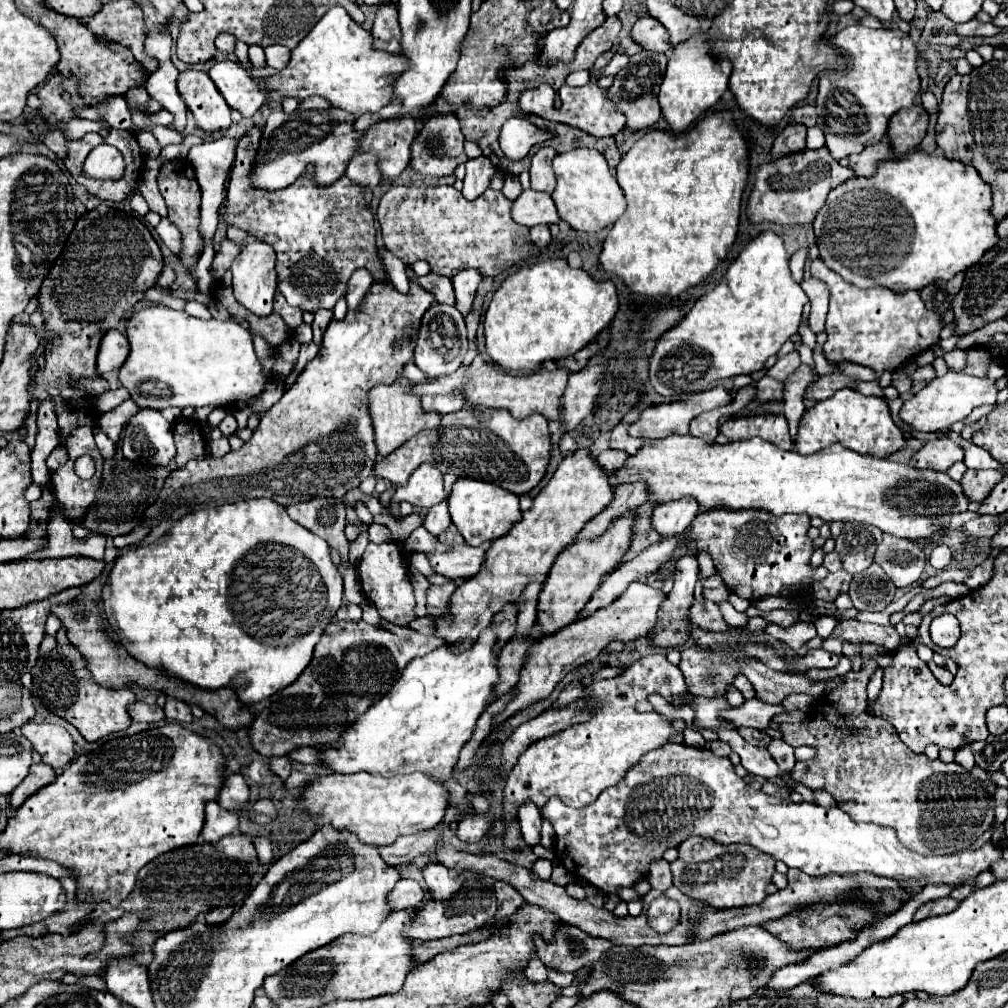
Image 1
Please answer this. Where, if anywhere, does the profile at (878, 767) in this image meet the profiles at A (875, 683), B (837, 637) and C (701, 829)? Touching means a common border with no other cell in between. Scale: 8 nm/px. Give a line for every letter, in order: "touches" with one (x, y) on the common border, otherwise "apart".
A: touches (867, 686)
B: touches (870, 642)
C: touches (897, 835)

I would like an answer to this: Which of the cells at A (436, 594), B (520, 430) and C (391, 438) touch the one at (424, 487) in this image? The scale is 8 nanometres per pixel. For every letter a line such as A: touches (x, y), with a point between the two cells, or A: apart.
A: apart
B: touches (417, 467)
C: apart

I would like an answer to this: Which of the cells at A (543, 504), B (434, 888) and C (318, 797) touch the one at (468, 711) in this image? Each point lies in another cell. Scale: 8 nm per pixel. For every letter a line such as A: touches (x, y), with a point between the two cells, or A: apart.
A: touches (470, 643)
B: apart
C: touches (401, 773)

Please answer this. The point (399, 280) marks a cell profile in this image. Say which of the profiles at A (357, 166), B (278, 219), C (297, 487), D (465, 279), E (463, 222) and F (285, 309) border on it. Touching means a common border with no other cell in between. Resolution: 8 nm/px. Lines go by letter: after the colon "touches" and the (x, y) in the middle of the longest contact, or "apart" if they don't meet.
A: apart
B: touches (384, 270)
C: touches (400, 290)
D: apart
E: touches (398, 257)
F: apart

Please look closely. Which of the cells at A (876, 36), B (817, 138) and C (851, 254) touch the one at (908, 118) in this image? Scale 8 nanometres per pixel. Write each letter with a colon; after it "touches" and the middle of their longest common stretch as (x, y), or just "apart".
A: touches (896, 113)
B: apart
C: touches (907, 152)

